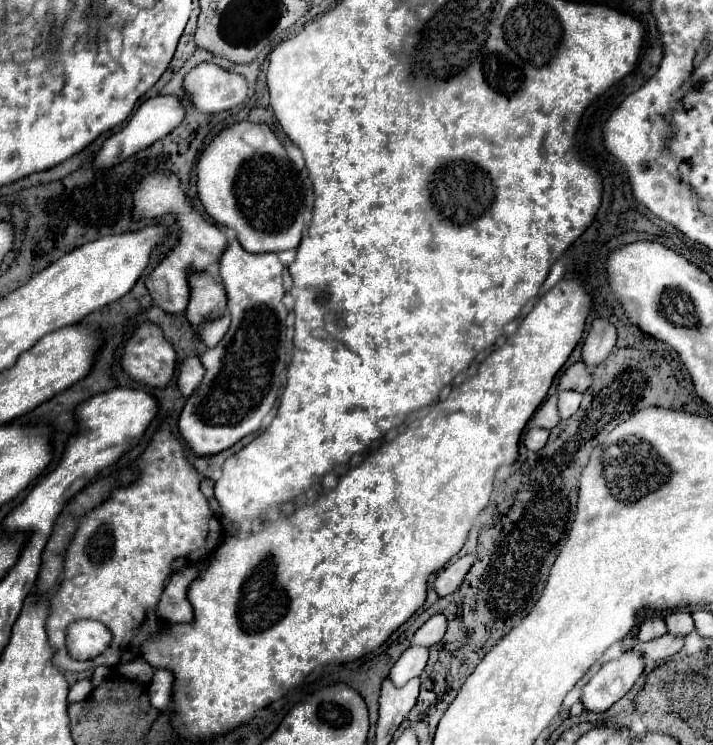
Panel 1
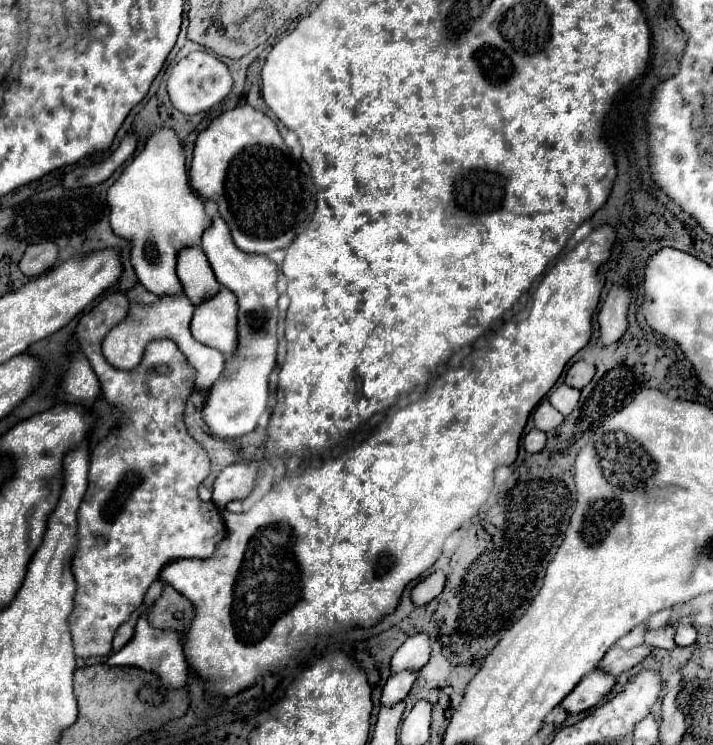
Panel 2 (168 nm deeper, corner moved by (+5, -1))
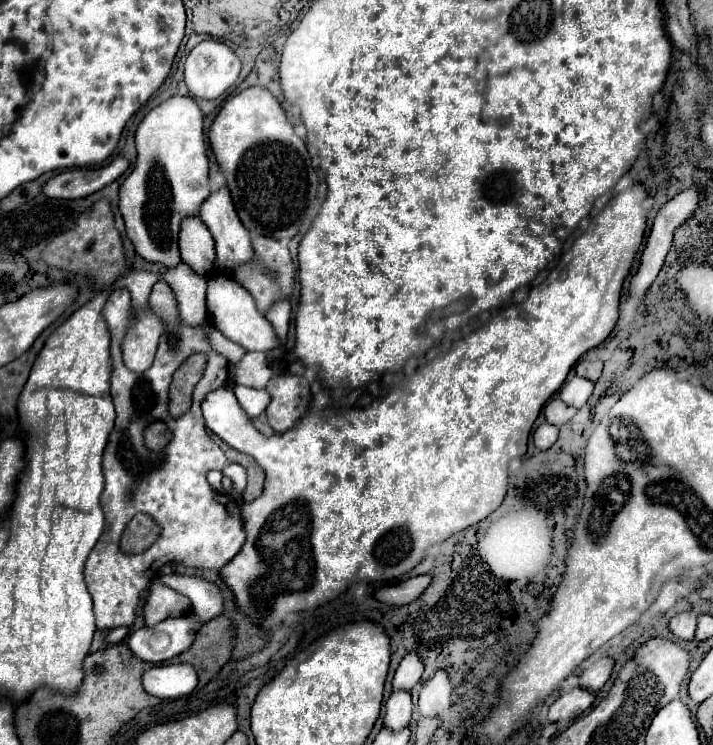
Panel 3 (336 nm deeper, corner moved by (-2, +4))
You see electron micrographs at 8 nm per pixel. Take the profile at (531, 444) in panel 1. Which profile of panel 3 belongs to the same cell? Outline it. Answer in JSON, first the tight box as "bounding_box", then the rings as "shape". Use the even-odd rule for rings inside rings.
{"bounding_box":[532,423,558,449],"shape":[[[542,423],[536,427],[536,431],[532,433],[534,445],[536,449],[548,449],[554,445],[554,441],[558,439],[558,427],[550,425],[550,423]]]}

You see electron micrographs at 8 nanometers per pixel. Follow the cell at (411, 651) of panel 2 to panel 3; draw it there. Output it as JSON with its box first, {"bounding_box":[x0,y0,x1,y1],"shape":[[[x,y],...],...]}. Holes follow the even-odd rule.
{"bounding_box":[392,651,424,691],"shape":[[[410,651],[400,661],[400,665],[396,669],[396,675],[394,675],[394,681],[392,681],[392,687],[410,691],[418,683],[418,679],[422,677],[422,671],[424,671],[424,663],[422,663],[420,655],[416,651]]]}

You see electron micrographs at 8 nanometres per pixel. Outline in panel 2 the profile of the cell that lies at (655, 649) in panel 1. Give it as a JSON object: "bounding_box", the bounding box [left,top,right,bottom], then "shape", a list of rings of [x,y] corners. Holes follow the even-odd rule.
{"bounding_box":[599,646,649,676],"shape":[[[613,646],[599,662],[599,670],[603,670],[605,674],[611,674],[611,676],[619,676],[621,672],[627,672],[629,668],[639,664],[647,654],[649,654],[647,646],[635,646],[629,650]]]}

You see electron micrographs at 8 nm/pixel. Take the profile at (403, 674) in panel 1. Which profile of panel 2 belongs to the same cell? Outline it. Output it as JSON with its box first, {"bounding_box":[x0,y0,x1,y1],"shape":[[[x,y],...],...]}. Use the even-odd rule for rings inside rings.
{"bounding_box":[381,672,415,706],"shape":[[[401,672],[401,674],[393,674],[387,684],[383,686],[383,696],[381,696],[381,704],[383,706],[393,706],[401,700],[405,700],[405,696],[409,694],[413,682],[415,682],[415,672]]]}

